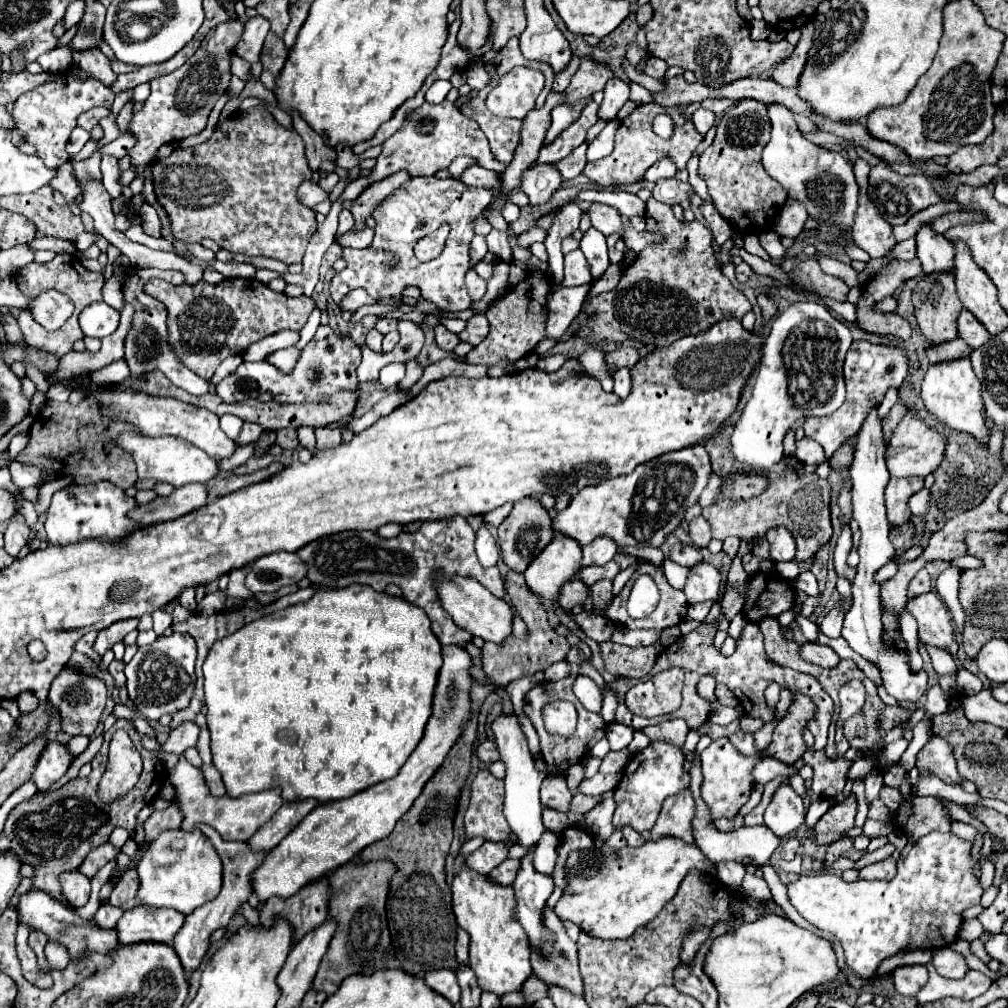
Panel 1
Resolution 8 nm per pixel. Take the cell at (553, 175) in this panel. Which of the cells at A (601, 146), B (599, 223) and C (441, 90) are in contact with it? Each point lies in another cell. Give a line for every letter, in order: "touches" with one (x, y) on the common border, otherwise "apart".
A: apart
B: apart
C: apart

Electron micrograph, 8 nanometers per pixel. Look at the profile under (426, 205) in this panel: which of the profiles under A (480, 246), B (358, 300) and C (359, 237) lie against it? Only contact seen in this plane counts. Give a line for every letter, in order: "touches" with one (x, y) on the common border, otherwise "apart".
A: touches (469, 252)
B: touches (354, 289)
C: touches (362, 247)

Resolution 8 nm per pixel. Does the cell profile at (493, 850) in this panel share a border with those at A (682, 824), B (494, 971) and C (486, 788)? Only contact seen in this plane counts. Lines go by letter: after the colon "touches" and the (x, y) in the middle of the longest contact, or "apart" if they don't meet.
A: apart
B: touches (474, 871)
C: touches (500, 841)

